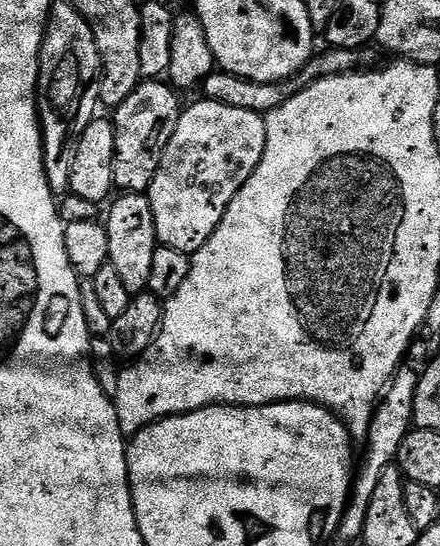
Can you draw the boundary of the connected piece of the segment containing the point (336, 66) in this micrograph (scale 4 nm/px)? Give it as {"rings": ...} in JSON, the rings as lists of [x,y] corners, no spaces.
{"rings":[[[332,47],[326,48],[326,50],[326,53],[318,52],[310,57],[305,66],[287,81],[259,83],[251,79],[243,79],[234,73],[215,71],[206,79],[203,86],[203,92],[205,92],[203,93],[204,100],[223,103],[227,107],[240,107],[243,111],[255,111],[264,115],[275,111],[275,107],[287,103],[287,99],[294,97],[301,89],[306,89],[308,85],[314,85],[315,82],[324,77],[338,77],[344,73],[354,72],[360,66],[357,64],[360,63],[361,57],[365,61],[369,61],[372,59],[372,52],[374,51],[369,47],[360,50],[360,52],[355,49],[334,49]]]}

